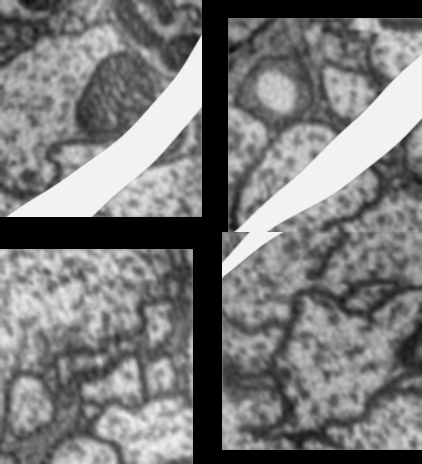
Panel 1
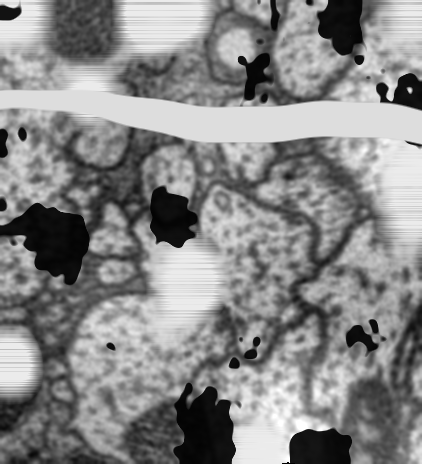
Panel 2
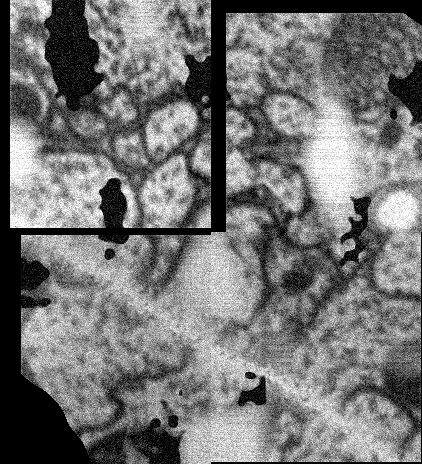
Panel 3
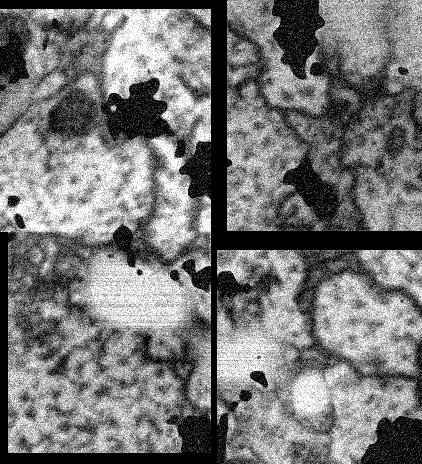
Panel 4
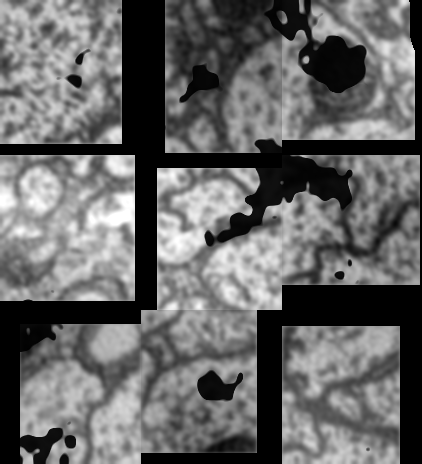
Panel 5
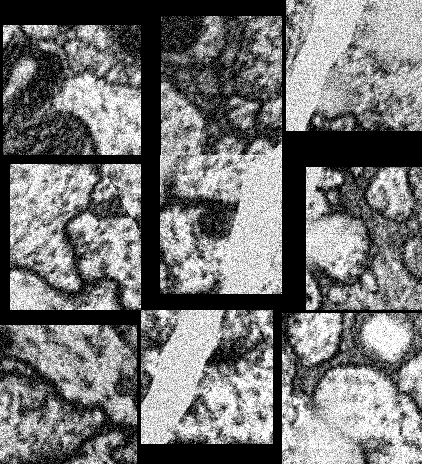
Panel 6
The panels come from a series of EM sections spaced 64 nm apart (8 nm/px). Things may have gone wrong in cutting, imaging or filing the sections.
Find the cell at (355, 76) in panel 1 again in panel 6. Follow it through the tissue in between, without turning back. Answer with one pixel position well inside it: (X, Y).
(315, 334)

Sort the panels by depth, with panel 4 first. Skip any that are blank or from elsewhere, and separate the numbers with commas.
4, 3, 5, 2, 6, 1

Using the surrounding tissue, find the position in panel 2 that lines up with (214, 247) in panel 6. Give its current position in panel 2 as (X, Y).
(231, 245)

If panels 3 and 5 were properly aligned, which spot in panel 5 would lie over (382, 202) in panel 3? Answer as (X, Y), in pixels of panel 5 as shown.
(94, 291)

